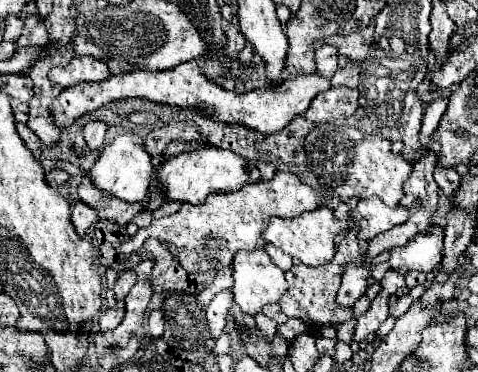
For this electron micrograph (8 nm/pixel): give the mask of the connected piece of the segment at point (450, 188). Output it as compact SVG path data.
M435 167L435 181L439 185L439 189L449 197L449 201L453 201L455 191L459 189L459 173L453 167Z

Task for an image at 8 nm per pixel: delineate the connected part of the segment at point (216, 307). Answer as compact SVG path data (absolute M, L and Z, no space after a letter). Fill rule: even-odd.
M225 289L225 291L217 293L205 309L205 319L207 319L207 325L209 325L209 331L211 331L213 339L219 339L219 335L223 333L225 315L229 311L231 301L233 301L233 293L229 289Z

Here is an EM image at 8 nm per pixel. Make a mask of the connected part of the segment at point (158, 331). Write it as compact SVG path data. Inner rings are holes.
M151 311L149 313L149 333L159 339L159 335L163 335L163 327L165 327L165 321L163 321L163 313L161 311Z

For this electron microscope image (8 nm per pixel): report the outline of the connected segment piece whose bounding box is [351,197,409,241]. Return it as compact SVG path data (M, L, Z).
M369 197L369 199L359 201L357 207L351 209L351 217L359 225L357 237L363 241L371 241L379 233L389 231L391 227L395 227L399 223L405 223L409 213L405 207L391 209L379 197Z

